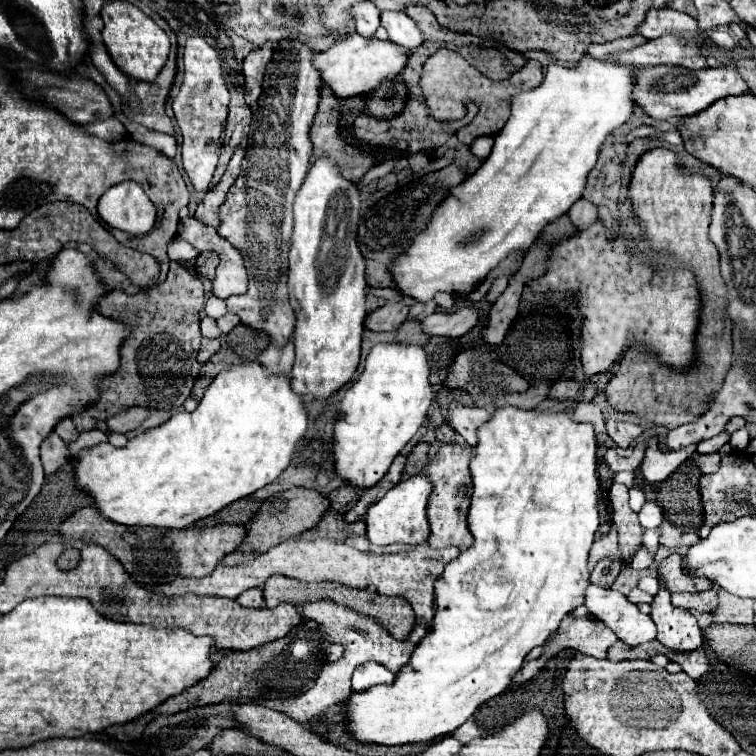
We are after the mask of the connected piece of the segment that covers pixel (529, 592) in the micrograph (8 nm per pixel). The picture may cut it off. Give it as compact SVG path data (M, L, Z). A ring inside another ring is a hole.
M503 407L493 411L491 421L483 425L477 433L479 443L475 447L477 455L471 461L471 475L473 475L473 497L469 507L469 531L473 533L473 545L463 551L457 559L453 559L441 577L435 581L435 617L431 623L431 631L417 643L409 663L397 673L391 685L373 685L371 689L351 691L345 701L345 727L347 733L359 743L377 743L377 745L413 745L413 743L431 743L437 737L451 735L457 727L461 727L485 701L501 695L513 675L521 669L525 655L547 641L547 637L559 627L561 619L569 615L575 607L583 605L585 591L589 587L589 549L593 545L595 533L599 529L599 479L597 479L597 443L591 425L575 423L567 413L537 413L537 411L523 411L517 407Z

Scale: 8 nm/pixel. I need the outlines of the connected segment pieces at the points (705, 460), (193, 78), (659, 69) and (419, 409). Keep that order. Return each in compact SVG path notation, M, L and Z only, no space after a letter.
M695 453L691 459L693 459L693 463L695 463L701 471L705 471L705 473L715 473L721 457L719 457L719 455L697 455L697 453Z
M189 37L185 45L185 81L181 85L179 95L173 101L175 119L179 123L183 135L183 169L187 171L193 187L197 191L207 191L211 177L217 167L217 159L221 153L223 131L227 121L227 105L229 105L229 89L225 85L221 61L217 51L203 37Z
M733 63L717 67L717 69L701 69L691 71L675 65L657 65L657 67L637 67L633 71L635 87L631 99L637 107L641 107L653 119L669 119L669 117L685 117L695 115L707 109L713 101L723 99L727 95L747 93L747 83L739 77L737 67Z
M401 343L375 345L367 357L365 371L347 389L339 405L339 419L333 431L335 473L361 491L379 483L399 451L423 425L431 399L433 387L429 385L429 361L423 347Z

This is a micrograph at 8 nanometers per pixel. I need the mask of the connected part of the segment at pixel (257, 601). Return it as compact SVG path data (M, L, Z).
M251 589L251 591L243 593L243 595L237 599L237 603L239 603L241 607L259 609L259 607L263 607L263 591L261 591L261 589Z

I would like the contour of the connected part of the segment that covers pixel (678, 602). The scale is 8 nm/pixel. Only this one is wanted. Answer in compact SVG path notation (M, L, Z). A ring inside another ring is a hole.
M717 587L703 591L703 593L675 593L675 595L671 595L671 601L675 607L695 609L699 613L713 613L719 605Z

